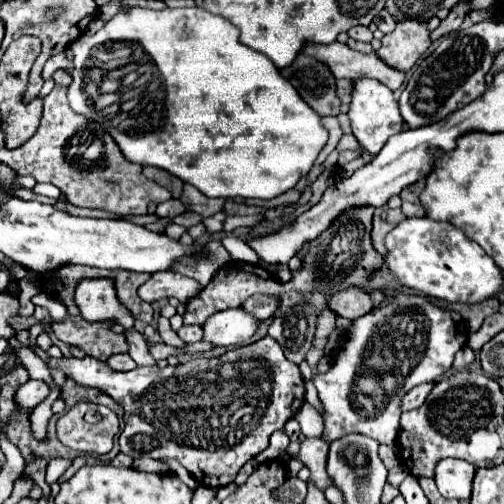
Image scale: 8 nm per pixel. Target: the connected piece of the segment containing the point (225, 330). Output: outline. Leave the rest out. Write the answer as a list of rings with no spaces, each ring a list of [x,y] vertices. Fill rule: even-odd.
[[[226,309],[212,315],[204,323],[204,341],[214,343],[216,347],[244,345],[260,327],[260,321],[240,309]]]

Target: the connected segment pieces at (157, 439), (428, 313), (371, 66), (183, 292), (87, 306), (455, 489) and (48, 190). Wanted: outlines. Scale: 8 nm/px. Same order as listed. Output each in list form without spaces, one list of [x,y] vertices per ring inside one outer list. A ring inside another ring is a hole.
[[[272,337],[236,347],[222,357],[192,359],[176,367],[136,367],[120,373],[94,357],[48,359],[36,347],[34,353],[48,361],[50,369],[62,369],[80,385],[108,393],[124,407],[124,431],[120,451],[138,457],[178,459],[190,475],[206,487],[232,483],[246,461],[268,447],[272,431],[286,425],[304,403],[304,379],[298,365],[290,363]]]
[[[396,293],[388,303],[382,303],[360,319],[354,319],[350,329],[344,331],[344,343],[330,357],[330,369],[314,379],[318,399],[324,409],[322,437],[332,443],[344,435],[360,433],[376,439],[378,443],[392,445],[400,427],[402,397],[420,383],[430,383],[444,377],[452,369],[454,353],[466,345],[466,339],[466,323],[456,311],[436,307],[426,295],[416,293]]]
[[[334,41],[330,45],[304,47],[302,53],[308,53],[308,55],[320,59],[322,63],[326,63],[336,77],[346,77],[346,79],[370,77],[370,79],[384,83],[392,91],[396,91],[406,77],[406,73],[386,67],[386,63],[376,53],[364,55],[358,51],[352,51],[350,47],[346,47],[344,43],[338,43],[338,41]]]
[[[156,273],[138,289],[140,299],[148,303],[164,297],[168,299],[176,297],[180,303],[186,303],[198,293],[200,293],[200,283],[180,273]]]
[[[84,279],[76,287],[76,305],[84,319],[98,321],[98,319],[116,319],[124,329],[134,325],[134,319],[128,311],[118,303],[116,289],[112,279]]]
[[[442,459],[436,465],[436,485],[446,499],[468,499],[476,467],[462,459]]]
[[[37,183],[32,190],[36,194],[48,196],[52,199],[58,199],[61,195],[60,190],[49,183]]]

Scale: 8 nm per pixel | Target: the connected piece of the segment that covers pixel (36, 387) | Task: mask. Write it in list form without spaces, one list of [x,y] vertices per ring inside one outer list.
[[[32,379],[32,381],[26,381],[26,383],[16,391],[14,399],[16,399],[16,405],[20,407],[20,411],[32,413],[32,409],[34,409],[38,403],[42,403],[42,401],[48,397],[48,393],[50,393],[50,387],[48,387],[46,383]]]

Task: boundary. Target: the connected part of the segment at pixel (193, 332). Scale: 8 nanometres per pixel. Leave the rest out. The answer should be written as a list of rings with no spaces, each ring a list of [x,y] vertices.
[[[182,325],[182,329],[178,331],[180,339],[184,343],[194,343],[194,341],[202,341],[202,327],[198,325]]]

